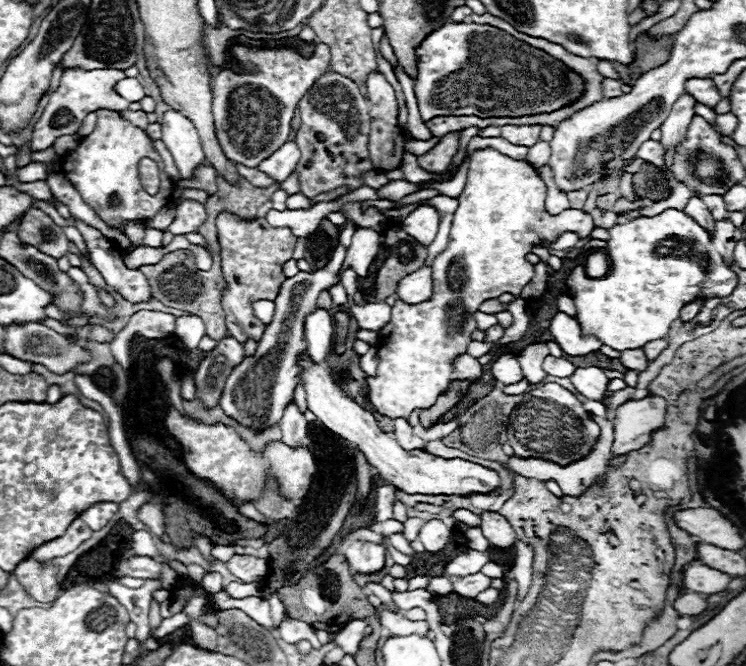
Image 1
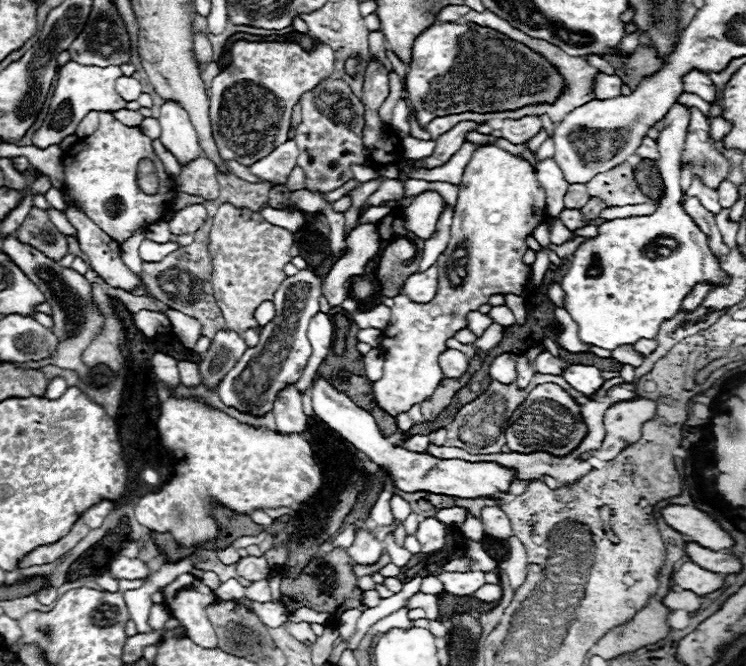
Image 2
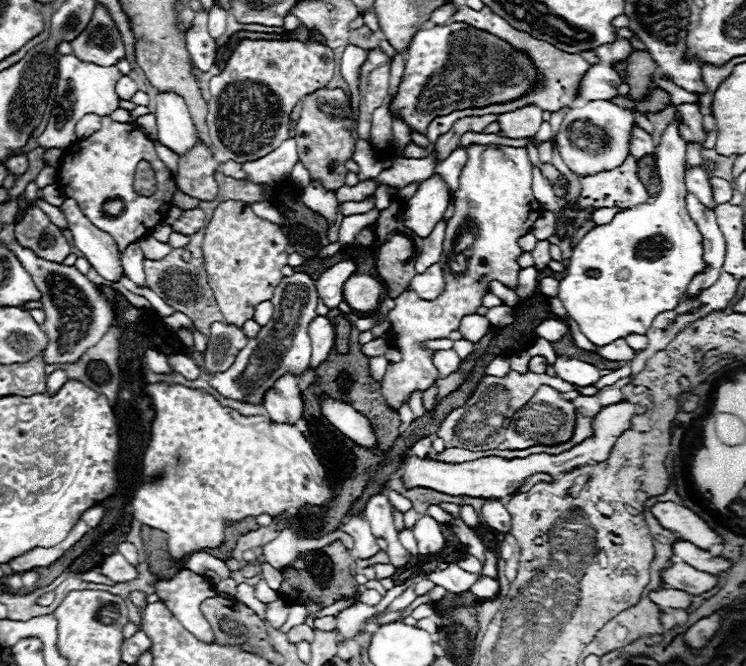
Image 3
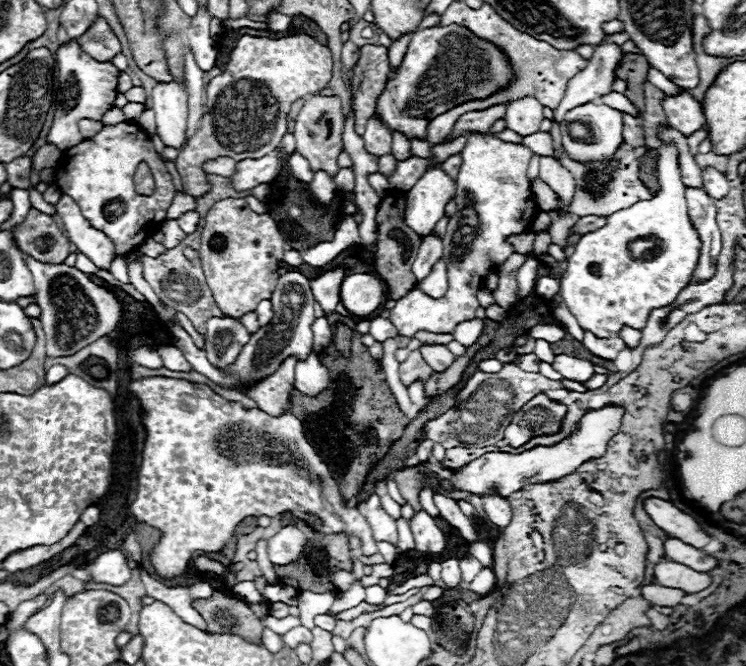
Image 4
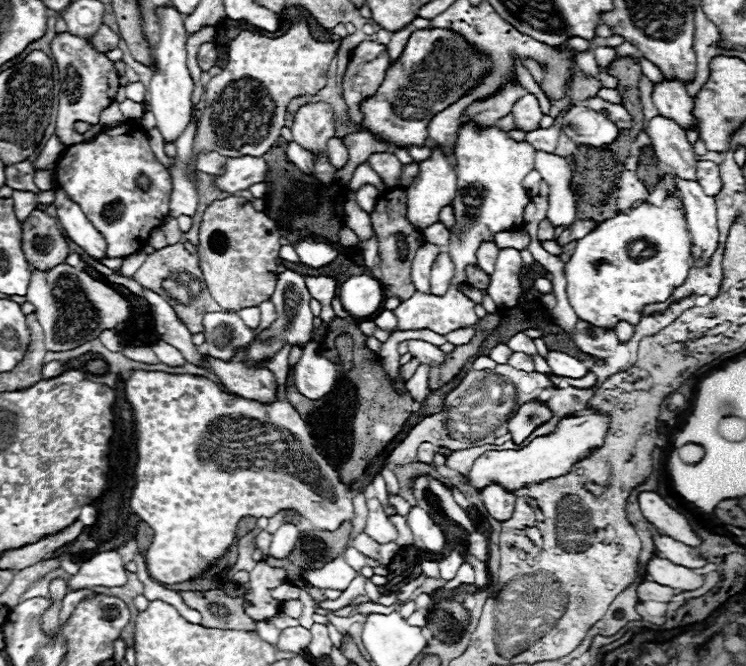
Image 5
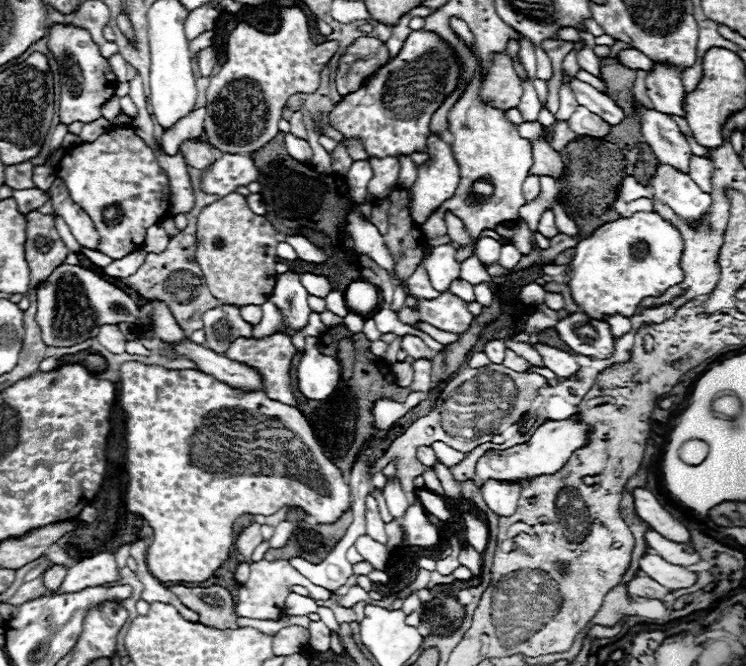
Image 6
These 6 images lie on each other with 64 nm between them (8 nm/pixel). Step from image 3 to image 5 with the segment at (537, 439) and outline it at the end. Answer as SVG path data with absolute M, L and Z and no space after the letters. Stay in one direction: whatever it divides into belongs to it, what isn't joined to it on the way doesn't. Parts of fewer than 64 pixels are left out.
M540 400L522 404L520 410L508 422L508 432L512 436L512 442L522 444L538 426L546 424L552 416L554 416L552 410Z

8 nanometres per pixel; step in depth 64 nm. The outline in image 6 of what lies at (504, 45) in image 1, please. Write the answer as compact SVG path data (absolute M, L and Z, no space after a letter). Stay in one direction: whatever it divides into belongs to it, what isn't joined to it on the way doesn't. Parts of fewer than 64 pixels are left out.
M412 30L400 54L380 68L372 82L338 102L328 114L328 122L346 138L362 138L368 156L424 152L430 118L444 98L458 88L460 70L456 52L438 34Z

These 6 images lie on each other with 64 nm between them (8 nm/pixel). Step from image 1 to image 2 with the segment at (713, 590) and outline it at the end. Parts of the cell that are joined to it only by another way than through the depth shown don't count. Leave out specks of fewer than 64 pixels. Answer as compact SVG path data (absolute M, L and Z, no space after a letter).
M688 560L674 574L674 586L682 588L682 590L690 590L698 596L704 596L704 594L710 594L714 590L720 590L724 586L724 578L726 578L724 574L704 570L698 564Z

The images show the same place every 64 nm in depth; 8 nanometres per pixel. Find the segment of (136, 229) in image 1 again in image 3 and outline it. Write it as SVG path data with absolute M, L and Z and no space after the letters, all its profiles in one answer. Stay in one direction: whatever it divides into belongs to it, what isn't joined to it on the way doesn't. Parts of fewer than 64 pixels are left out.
M132 242L132 244L122 252L122 266L124 266L124 272L128 274L128 278L130 278L132 282L136 282L138 286L146 286L142 262L144 262L144 256L142 256L142 252L140 252L140 246L138 246L138 242Z

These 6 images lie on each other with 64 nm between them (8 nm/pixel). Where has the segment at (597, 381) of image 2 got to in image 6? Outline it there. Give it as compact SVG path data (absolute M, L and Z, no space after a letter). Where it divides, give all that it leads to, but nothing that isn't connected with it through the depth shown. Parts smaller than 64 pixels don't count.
M536 344L534 348L544 358L546 368L550 368L558 378L570 378L570 376L578 374L580 366L578 366L578 362L572 354L568 354L564 350L558 350L558 348L550 348L546 344Z

